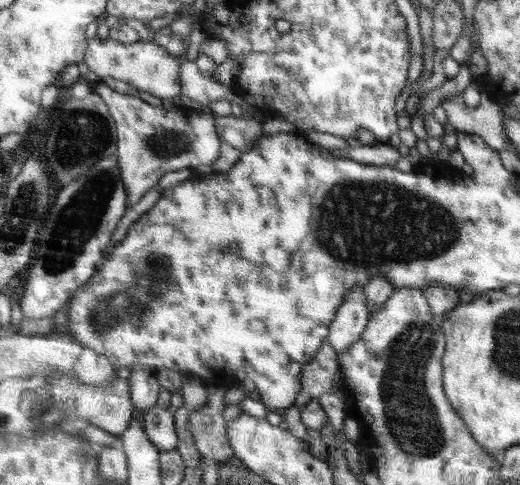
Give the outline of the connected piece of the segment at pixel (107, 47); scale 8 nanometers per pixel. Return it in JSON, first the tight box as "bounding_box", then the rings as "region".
{"bounding_box":[84,36,181,99],"region":[[[96,36],[95,38],[93,38],[93,40],[89,40],[87,42],[87,50],[85,50],[84,61],[85,64],[87,64],[88,69],[91,72],[95,72],[95,74],[97,74],[97,76],[100,78],[104,78],[104,76],[111,76],[111,78],[127,82],[127,84],[131,84],[133,88],[147,92],[147,94],[157,96],[157,98],[160,99],[172,99],[173,97],[180,95],[181,63],[179,62],[177,56],[169,54],[169,52],[167,52],[165,48],[161,48],[161,46],[159,46],[155,42],[146,42],[139,40],[137,42],[133,42],[133,44],[121,44],[121,42],[117,42],[117,40],[113,40],[110,37],[102,40],[101,38]]]}

